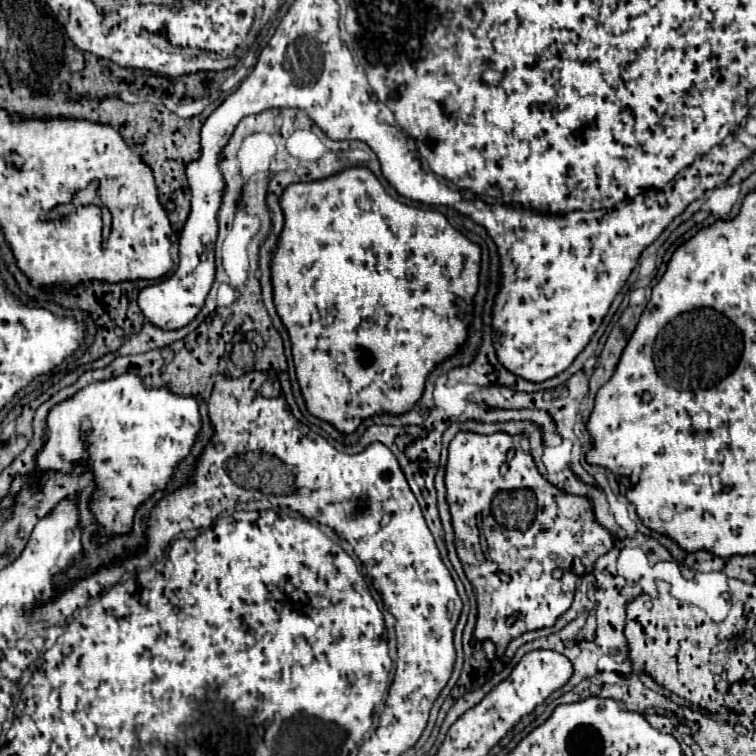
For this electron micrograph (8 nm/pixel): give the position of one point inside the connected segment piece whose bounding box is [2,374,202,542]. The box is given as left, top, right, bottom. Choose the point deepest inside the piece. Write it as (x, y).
(135, 437)

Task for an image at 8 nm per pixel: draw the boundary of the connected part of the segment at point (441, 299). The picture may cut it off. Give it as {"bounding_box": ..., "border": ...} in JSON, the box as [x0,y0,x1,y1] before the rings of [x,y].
{"bounding_box":[271,168,480,432],"border":[[[348,168],[340,174],[334,174],[326,180],[318,182],[300,182],[286,188],[286,192],[280,198],[282,210],[284,210],[284,230],[280,234],[273,254],[271,264],[272,286],[274,286],[274,304],[276,310],[290,334],[292,342],[292,356],[296,366],[298,384],[302,390],[302,396],[306,400],[306,406],[310,414],[314,414],[320,420],[326,420],[334,424],[340,432],[354,432],[358,424],[364,418],[388,412],[388,414],[402,414],[408,412],[422,396],[424,382],[428,372],[442,362],[444,358],[452,356],[466,340],[468,336],[468,322],[458,316],[458,308],[454,304],[454,298],[472,300],[478,290],[478,272],[480,272],[480,248],[472,244],[466,236],[462,236],[458,230],[450,226],[450,222],[444,218],[444,214],[436,210],[420,210],[414,206],[406,206],[392,196],[386,194],[378,178],[368,168]]]}

